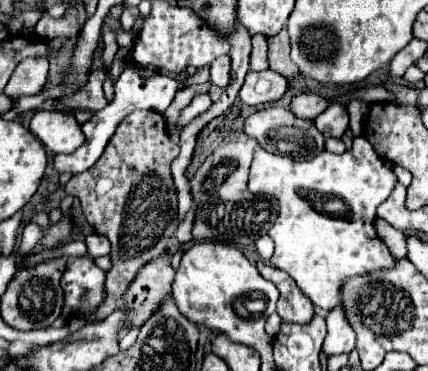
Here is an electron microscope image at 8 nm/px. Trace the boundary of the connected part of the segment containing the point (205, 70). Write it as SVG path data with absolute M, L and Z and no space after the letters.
M205 66L193 76L189 76L187 80L185 80L181 84L180 88L184 89L187 88L187 86L191 86L193 84L202 84L209 81L210 80L209 68L210 66Z

